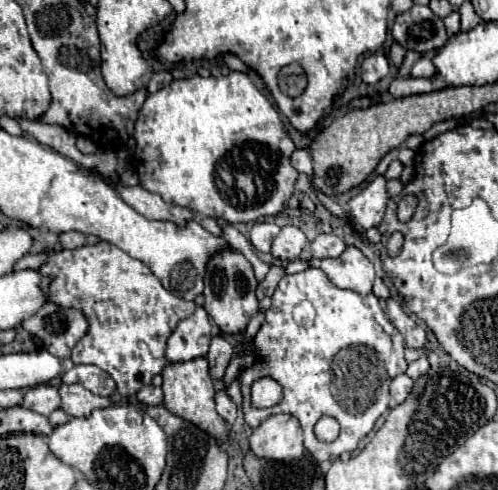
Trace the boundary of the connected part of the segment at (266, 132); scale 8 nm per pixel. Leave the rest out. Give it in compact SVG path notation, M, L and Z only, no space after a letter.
M231 71L229 75L223 77L199 77L193 75L189 79L177 79L171 85L159 89L157 93L149 95L139 111L137 123L135 123L135 133L133 133L137 145L135 145L135 169L139 173L139 185L145 187L151 193L161 195L167 203L173 205L181 205L181 207L189 207L191 211L199 213L199 215L207 215L207 217L223 217L227 223L251 223L257 221L265 215L277 215L285 203L293 197L295 191L295 183L297 183L297 169L291 165L291 155L297 149L293 139L289 137L289 133L285 131L285 125L277 113L277 109L269 103L269 99L251 83L251 79L241 73L241 71Z

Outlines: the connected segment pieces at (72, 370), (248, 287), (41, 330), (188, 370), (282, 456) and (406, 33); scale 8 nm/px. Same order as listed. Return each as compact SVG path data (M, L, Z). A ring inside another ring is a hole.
M73 365L63 373L63 383L81 383L93 395L109 397L115 391L115 383L109 373L93 365Z
M229 247L211 255L205 271L205 291L203 291L205 305L203 307L223 333L237 335L245 331L249 319L257 315L259 307L255 299L255 287L257 287L257 279L255 279L253 267L241 251Z
M47 301L37 315L23 321L23 329L35 335L43 349L67 359L73 347L89 331L89 321L79 309L61 307L53 301Z
M205 357L193 359L189 363L169 363L163 373L163 395L165 395L165 407L175 413L177 417L197 425L217 441L227 441L229 437L229 425L217 415L215 411L215 389L213 389L213 379L209 375L209 363Z
M289 413L267 417L259 427L253 429L249 443L257 457L273 461L293 461L303 455L301 425Z
M413 5L409 11L397 15L393 37L405 49L427 53L439 49L447 41L443 19L437 17L427 5Z

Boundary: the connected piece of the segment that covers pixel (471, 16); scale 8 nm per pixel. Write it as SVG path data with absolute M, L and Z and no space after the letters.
M465 1L459 7L459 13L461 13L461 31L469 31L469 27L475 27L477 23L481 23L481 17L473 11L471 1Z

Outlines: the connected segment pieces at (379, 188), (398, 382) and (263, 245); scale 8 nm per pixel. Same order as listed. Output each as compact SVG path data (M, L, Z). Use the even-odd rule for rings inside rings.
M379 175L349 201L353 223L361 229L377 227L385 215L387 201L389 195L385 189L385 177Z
M397 375L391 385L389 385L389 393L391 393L391 399L395 405L403 403L407 399L407 395L411 393L413 389L413 379L409 379L407 375Z
M255 223L251 233L249 233L249 239L251 239L251 245L261 251L261 253L269 253L271 249L271 239L279 233L279 227L275 223Z

